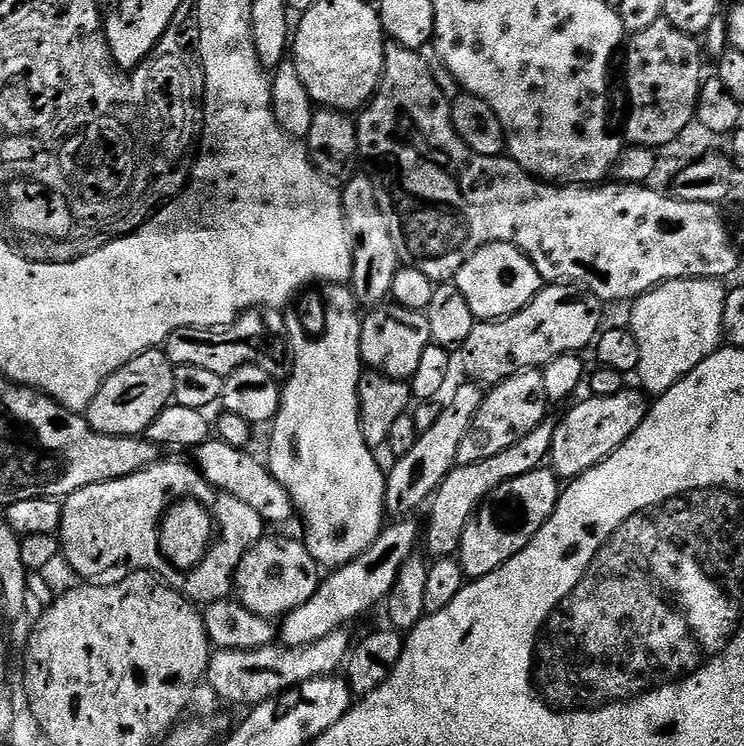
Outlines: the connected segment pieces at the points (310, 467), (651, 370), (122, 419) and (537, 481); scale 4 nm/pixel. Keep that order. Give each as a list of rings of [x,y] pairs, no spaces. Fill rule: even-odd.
[[[332,284],[332,292],[328,292],[328,336],[319,340],[314,346],[300,346],[295,349],[292,370],[288,373],[282,384],[280,393],[280,409],[275,420],[271,421],[272,441],[268,444],[268,456],[266,463],[272,472],[272,476],[280,485],[287,490],[292,499],[292,507],[304,519],[304,533],[302,539],[310,550],[310,554],[316,559],[317,564],[324,570],[335,570],[343,564],[348,564],[354,558],[358,558],[380,536],[380,532],[386,526],[386,509],[384,506],[384,485],[386,483],[386,472],[376,461],[377,453],[365,444],[360,429],[360,407],[358,406],[358,382],[362,375],[362,361],[360,359],[360,325],[362,323],[361,313],[358,311],[356,296],[352,293],[351,287],[344,284]]]
[[[689,278],[660,284],[631,305],[627,323],[638,342],[639,387],[645,393],[659,398],[721,347],[722,310],[726,310],[727,297],[720,280]]]
[[[152,348],[126,362],[94,394],[86,413],[88,425],[98,434],[107,436],[143,437],[149,426],[162,414],[162,410],[173,403],[174,366],[168,361],[168,355],[160,348]]]
[[[548,466],[530,470],[530,474],[522,474],[522,478],[510,478],[510,482],[502,482],[502,486],[493,490],[484,499],[483,504],[476,509],[475,516],[472,517],[472,521],[462,534],[458,563],[460,569],[464,571],[465,577],[469,581],[486,578],[486,574],[494,574],[494,570],[498,570],[503,564],[510,562],[510,558],[514,558],[514,554],[521,552],[532,541],[534,534],[538,534],[538,530],[542,530],[542,526],[554,514],[561,491],[561,477],[557,476]]]

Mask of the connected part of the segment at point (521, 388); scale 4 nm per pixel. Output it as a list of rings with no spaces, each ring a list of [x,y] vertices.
[[[543,371],[519,372],[495,385],[485,395],[482,406],[478,406],[478,414],[474,414],[474,422],[470,422],[470,430],[466,430],[462,446],[458,446],[457,465],[482,462],[482,458],[494,458],[494,454],[502,454],[502,450],[514,446],[514,442],[526,438],[530,430],[537,428],[549,415],[548,408],[550,401]]]

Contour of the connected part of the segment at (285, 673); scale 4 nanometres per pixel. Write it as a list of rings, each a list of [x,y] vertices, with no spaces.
[[[342,627],[334,630],[334,634],[326,634],[326,638],[318,638],[310,642],[310,646],[297,648],[269,646],[258,650],[215,649],[208,658],[206,682],[225,705],[261,704],[263,700],[289,692],[302,682],[339,673],[345,667],[348,653],[354,647],[354,636],[351,636],[348,631],[347,627]]]

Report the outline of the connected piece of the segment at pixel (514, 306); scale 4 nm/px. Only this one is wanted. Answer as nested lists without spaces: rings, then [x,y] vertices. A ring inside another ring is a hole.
[[[487,244],[479,248],[454,277],[458,290],[462,290],[462,298],[466,298],[470,310],[476,315],[477,321],[502,320],[522,310],[539,294],[542,281],[538,270],[514,246],[509,244]]]

